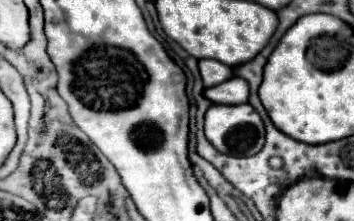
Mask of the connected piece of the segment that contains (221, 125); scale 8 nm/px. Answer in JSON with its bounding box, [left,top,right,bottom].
[204,104,264,156]

